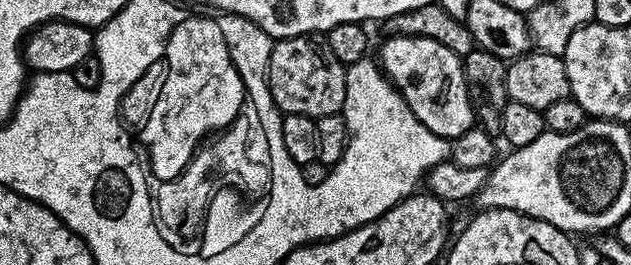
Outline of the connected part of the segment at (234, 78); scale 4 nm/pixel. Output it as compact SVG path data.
M213 16L195 17L190 21L191 18L186 23L173 27L169 35L165 54L167 74L163 77L163 86L160 87L159 94L147 113L147 122L143 125L143 145L147 148L145 161L149 166L150 176L159 183L177 179L185 171L196 150L204 144L203 137L210 138L215 133L214 129L227 129L237 121L243 105L245 109L243 80L231 58L231 49L221 35L218 20Z

